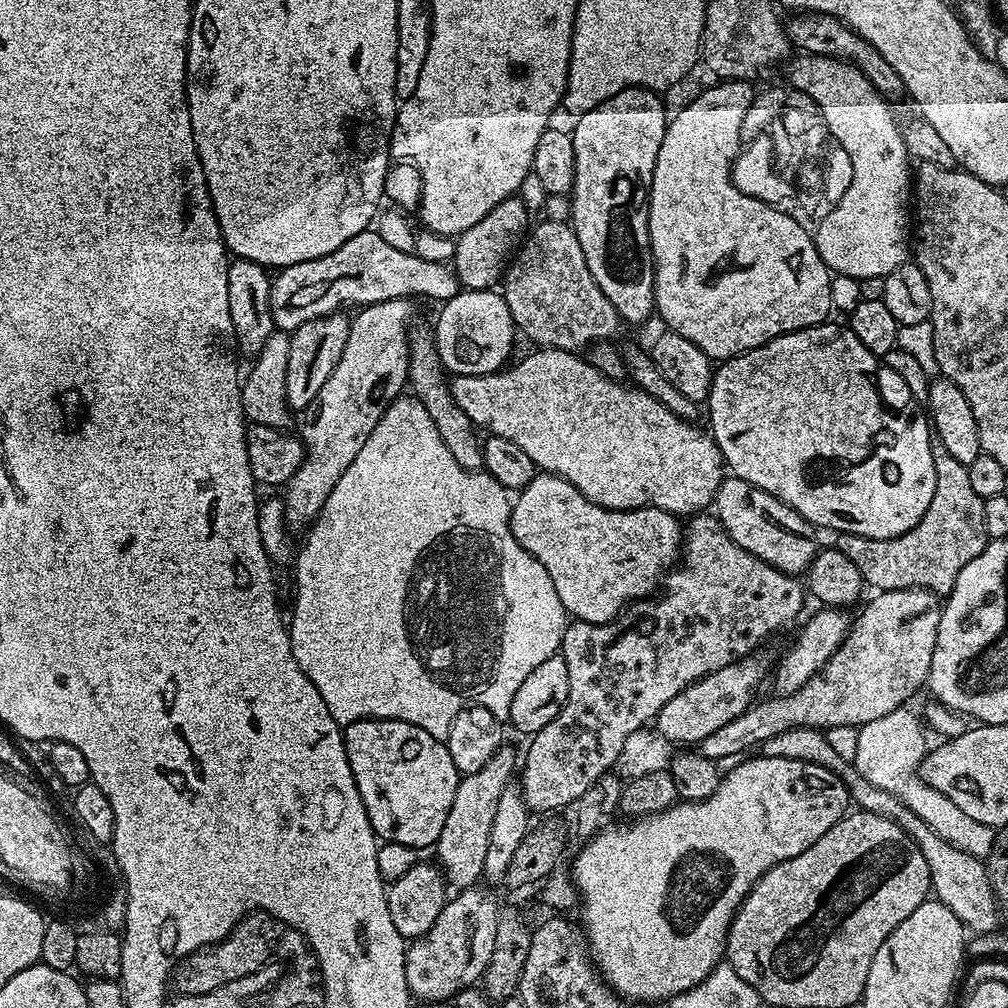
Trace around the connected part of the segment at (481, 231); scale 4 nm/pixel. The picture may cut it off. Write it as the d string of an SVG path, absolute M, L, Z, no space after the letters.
M515 196L504 199L490 210L490 214L482 218L482 222L476 223L470 230L457 237L452 265L463 289L487 291L501 281L512 256L516 254L525 234L529 231L528 219L530 219L529 210L525 208L521 199Z

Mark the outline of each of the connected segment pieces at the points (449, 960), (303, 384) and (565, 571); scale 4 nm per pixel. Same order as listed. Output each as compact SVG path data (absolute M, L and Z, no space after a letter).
M473 886L461 889L453 899L445 901L434 926L411 941L405 949L404 965L409 993L428 1002L453 999L463 989L483 979L486 966L494 952L499 905L484 890Z
M338 311L333 312L330 316L306 322L291 333L290 362L286 366L286 398L289 408L293 410L311 409L318 390L322 390L322 382L326 382L326 378L330 378L334 366L338 366L338 358L342 358L349 323L349 317L343 311Z
M537 474L517 496L512 505L514 538L546 566L546 574L550 574L569 617L588 624L611 624L633 600L651 597L681 555L681 521L661 508L631 508L628 512L603 508L587 500L570 482L547 474Z

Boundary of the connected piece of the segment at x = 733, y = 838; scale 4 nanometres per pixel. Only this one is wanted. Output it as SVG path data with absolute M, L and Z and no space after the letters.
M759 754L754 758L754 760L741 759L734 770L725 771L712 796L704 800L676 802L667 812L655 812L649 816L633 819L631 822L624 822L628 824L609 823L601 828L592 839L589 839L571 861L570 877L582 904L584 900L582 931L588 942L592 963L596 965L596 971L604 977L605 984L617 996L623 996L629 1002L635 1002L635 1000L667 1002L679 992L698 986L698 982L706 979L716 969L716 965L725 959L728 930L736 918L740 904L747 898L748 891L760 881L762 874L766 874L774 865L802 854L802 850L818 842L818 838L822 838L822 834L826 834L830 826L844 819L849 811L850 799L846 786L830 770L806 761L791 761L790 758L764 757Z

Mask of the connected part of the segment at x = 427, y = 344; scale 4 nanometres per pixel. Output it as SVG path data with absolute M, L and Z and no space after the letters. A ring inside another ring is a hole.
M413 327L408 333L408 383L411 395L415 396L422 406L426 406L426 414L430 414L434 426L442 442L446 442L446 450L454 454L458 464L467 472L479 472L484 467L484 450L481 437L475 424L466 418L462 406L454 402L454 394L449 377L446 375L444 363L440 361L438 346L436 345L436 334L431 327ZM445 376L445 377L444 377Z

